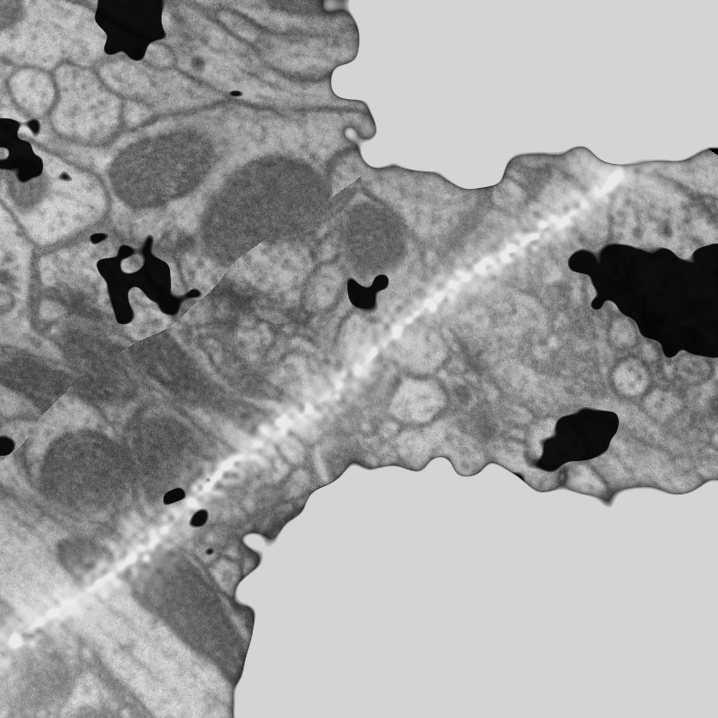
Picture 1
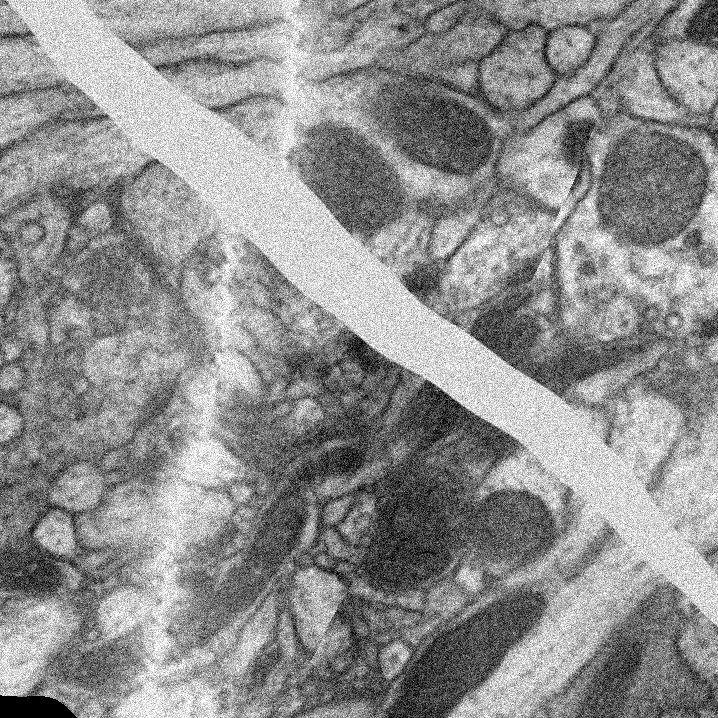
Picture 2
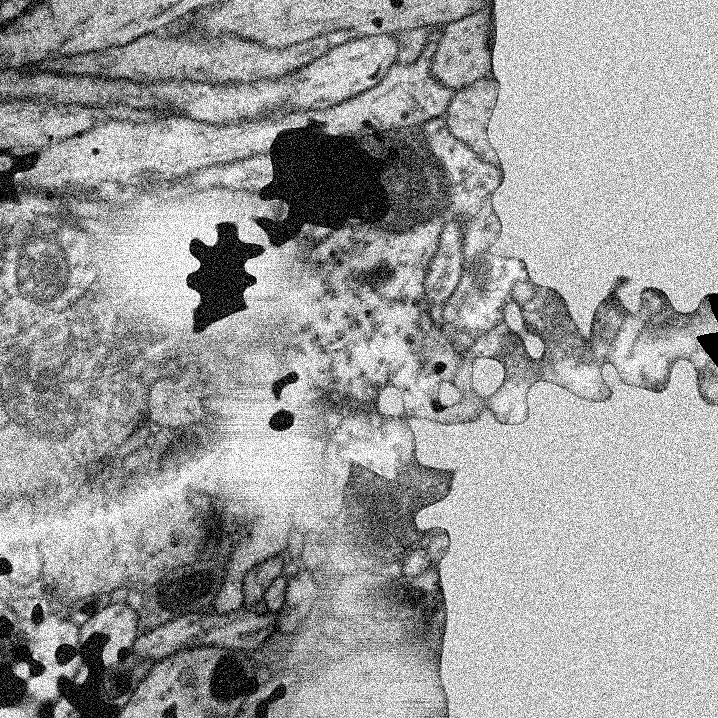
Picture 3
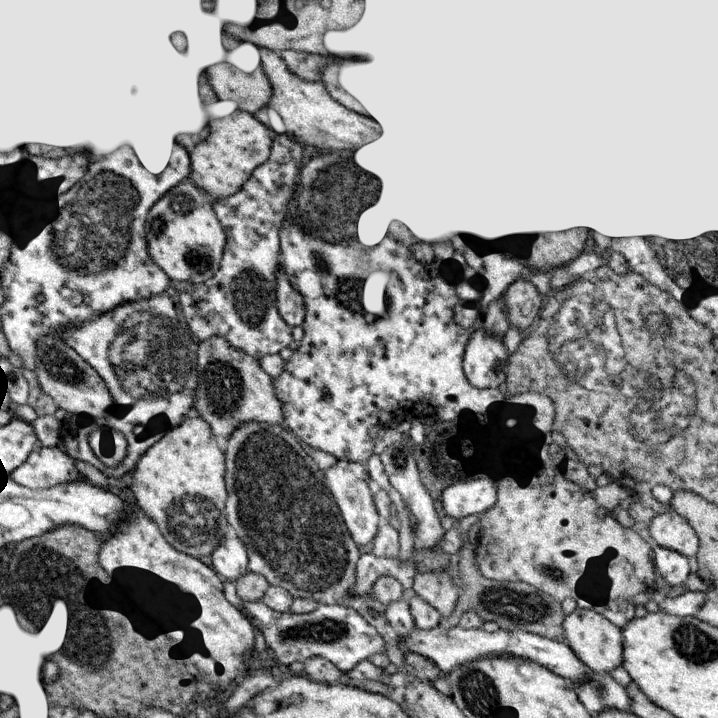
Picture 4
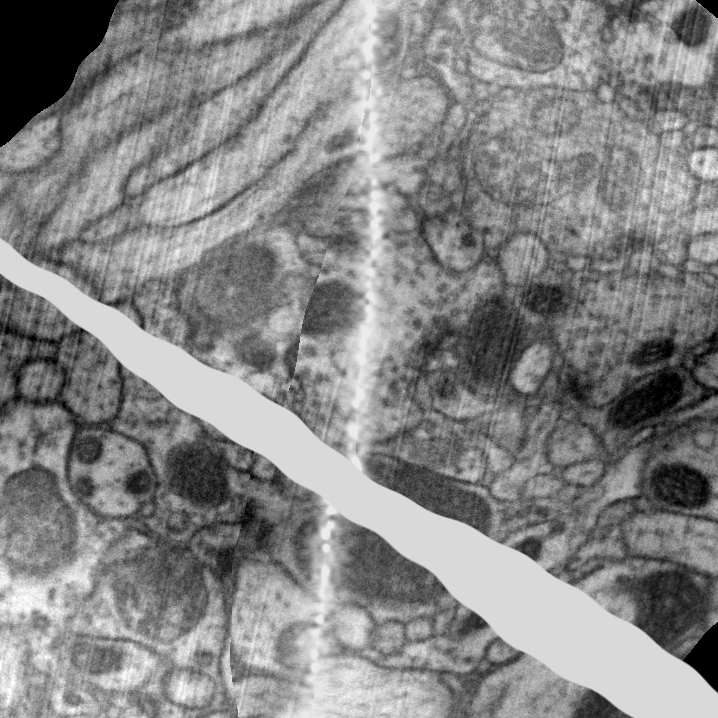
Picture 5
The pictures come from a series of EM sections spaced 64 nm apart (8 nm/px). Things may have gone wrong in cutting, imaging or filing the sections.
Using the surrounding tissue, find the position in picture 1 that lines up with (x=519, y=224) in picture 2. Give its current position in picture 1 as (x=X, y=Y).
(x=86, y=258)

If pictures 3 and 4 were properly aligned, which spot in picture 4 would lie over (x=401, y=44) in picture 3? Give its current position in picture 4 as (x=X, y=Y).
(x=306, y=66)

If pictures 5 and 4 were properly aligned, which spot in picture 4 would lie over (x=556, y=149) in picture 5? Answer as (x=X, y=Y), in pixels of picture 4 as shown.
(x=634, y=353)

